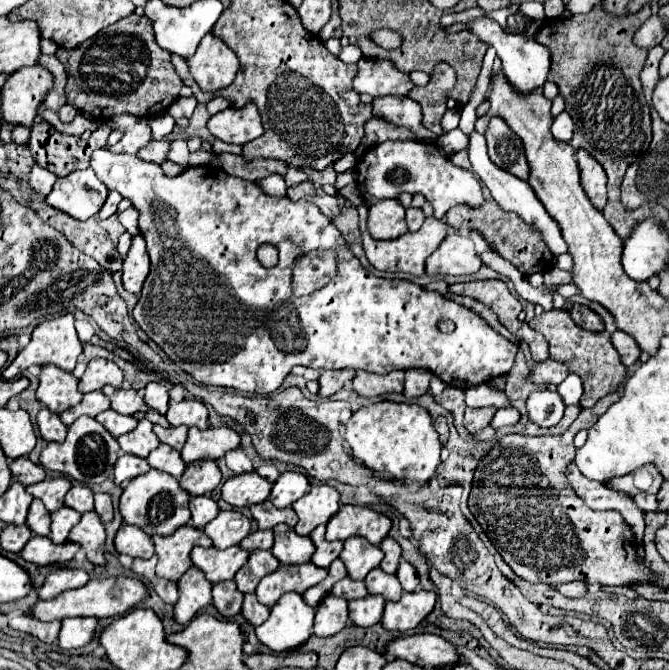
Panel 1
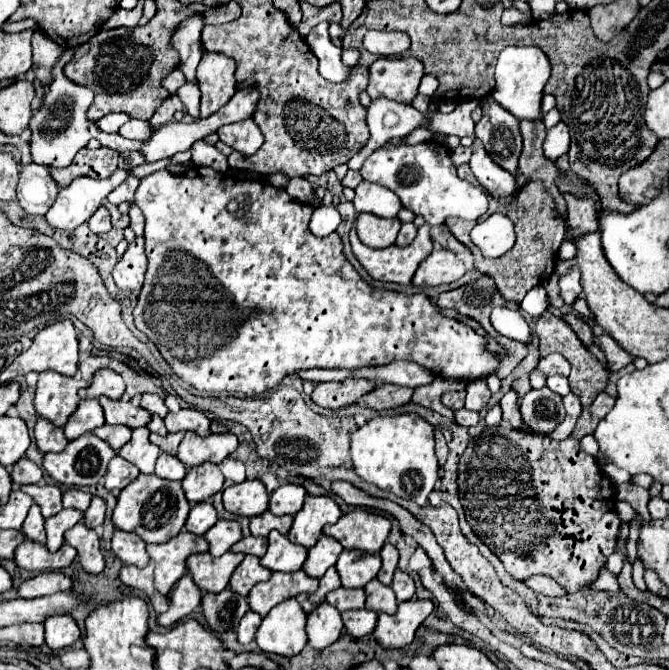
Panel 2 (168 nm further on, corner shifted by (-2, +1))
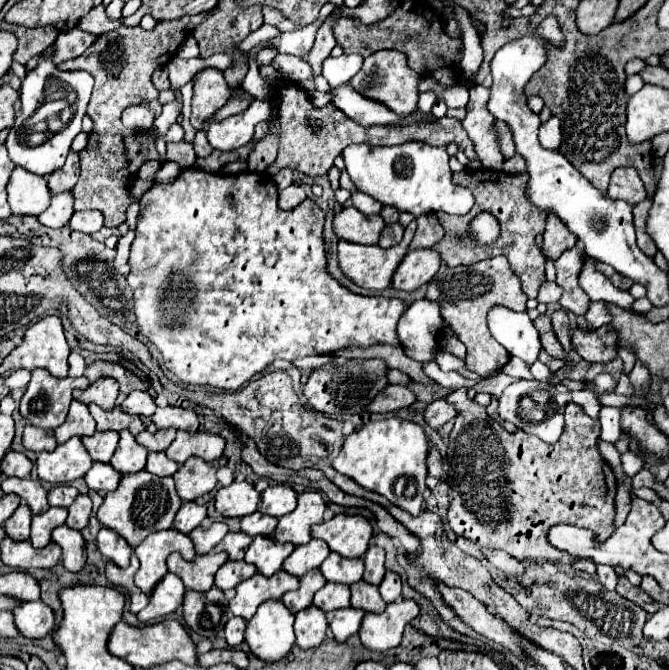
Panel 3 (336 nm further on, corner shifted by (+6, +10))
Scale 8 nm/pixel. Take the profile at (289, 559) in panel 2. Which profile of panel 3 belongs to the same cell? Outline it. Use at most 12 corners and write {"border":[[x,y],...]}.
{"border":[[255,536],[245,562],[273,576],[295,546]]}

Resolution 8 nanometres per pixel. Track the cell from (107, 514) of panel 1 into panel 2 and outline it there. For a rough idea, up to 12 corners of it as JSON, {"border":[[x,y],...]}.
{"border":[[93,497],[85,511],[89,527],[101,527],[105,521],[105,501]]}

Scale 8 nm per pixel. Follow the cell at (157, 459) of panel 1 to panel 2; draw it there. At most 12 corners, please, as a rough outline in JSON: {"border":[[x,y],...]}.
{"border":[[159,453],[155,475],[181,481],[187,467],[169,453]]}

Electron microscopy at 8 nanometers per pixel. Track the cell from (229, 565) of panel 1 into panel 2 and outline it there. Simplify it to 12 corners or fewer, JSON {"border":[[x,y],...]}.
{"border":[[243,553],[187,557],[197,587],[219,593],[229,585]]}

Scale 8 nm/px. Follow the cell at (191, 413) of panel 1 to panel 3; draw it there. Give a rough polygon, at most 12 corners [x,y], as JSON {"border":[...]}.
{"border":[[157,408],[157,428],[197,432],[199,420],[187,408]]}

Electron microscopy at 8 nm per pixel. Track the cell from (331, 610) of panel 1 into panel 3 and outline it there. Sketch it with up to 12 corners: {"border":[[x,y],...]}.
{"border":[[309,606],[295,616],[299,648],[319,646],[327,632],[325,612]]}

